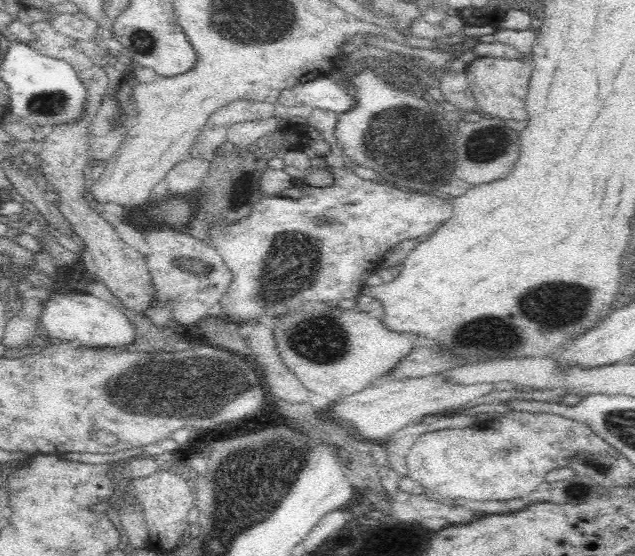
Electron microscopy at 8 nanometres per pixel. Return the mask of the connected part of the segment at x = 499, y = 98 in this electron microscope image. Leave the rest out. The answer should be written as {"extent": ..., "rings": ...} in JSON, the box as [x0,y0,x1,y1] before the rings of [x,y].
{"extent":[464,57,532,121],"rings":[[[477,57],[475,61],[467,65],[464,73],[467,76],[470,90],[474,92],[479,110],[492,118],[505,121],[528,118],[525,98],[529,91],[532,74],[530,62],[522,61],[522,59]]]}

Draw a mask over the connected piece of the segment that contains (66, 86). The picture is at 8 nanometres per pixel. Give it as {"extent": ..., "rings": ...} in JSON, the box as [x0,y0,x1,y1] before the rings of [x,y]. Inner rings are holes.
{"extent":[1,41,86,126],"rings":[[[12,41],[1,64],[1,79],[9,90],[9,112],[28,118],[34,125],[54,126],[78,119],[86,102],[82,86],[73,66],[66,61],[34,50],[30,43]]]}

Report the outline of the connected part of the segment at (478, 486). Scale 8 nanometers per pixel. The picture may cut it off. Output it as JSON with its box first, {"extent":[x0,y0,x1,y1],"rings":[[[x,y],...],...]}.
{"extent":[403,411,618,500],"rings":[[[516,411],[486,419],[474,428],[454,428],[422,434],[422,438],[411,438],[403,446],[407,475],[419,482],[424,488],[434,490],[445,499],[466,498],[466,500],[510,500],[533,496],[534,490],[544,481],[544,475],[553,468],[565,466],[567,460],[578,451],[586,453],[618,453],[614,447],[602,441],[588,427],[569,418],[543,412]]]}

